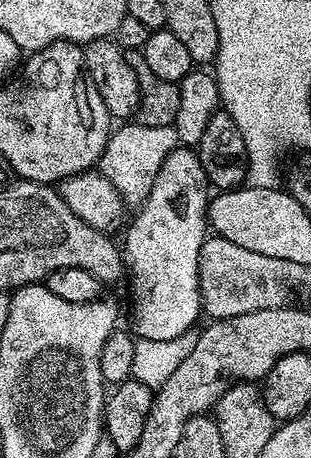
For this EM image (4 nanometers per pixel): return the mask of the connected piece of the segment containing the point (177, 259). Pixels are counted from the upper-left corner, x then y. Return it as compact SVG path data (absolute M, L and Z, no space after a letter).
M176 146L173 151L171 151L168 156L165 158L165 162L161 164L159 168L155 169L155 181L153 182L153 190L149 190L149 194L147 195L147 201L142 204L142 206L138 209L139 212L135 217L130 217L129 223L126 225L125 233L127 232L127 237L124 240L121 240L121 251L123 253L123 262L125 265L126 275L131 276L131 324L130 327L133 329L134 335L138 337L140 340L152 340L153 342L167 342L172 340L173 338L177 338L181 334L185 334L186 332L192 331L196 326L195 323L198 322L199 316L201 317L201 313L203 312L203 299L201 298L201 294L199 293L199 251L201 250L201 246L203 245L203 241L205 239L201 234L189 234L189 204L187 204L187 200L185 200L185 196L183 198L179 198L179 186L181 186L181 178L179 178L179 160L185 160L187 162L187 166L189 166L189 146Z

